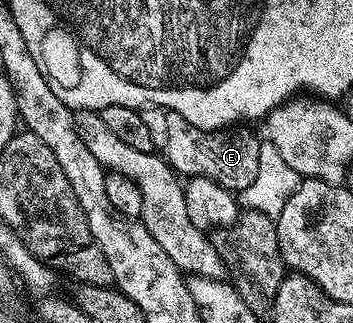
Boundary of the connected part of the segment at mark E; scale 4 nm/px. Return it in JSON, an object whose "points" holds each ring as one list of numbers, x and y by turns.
{"points":[[167,112,167,123,168,143,164,157,175,173,187,173,185,176,190,179,206,177,231,191,242,190,256,179,260,141,246,130,249,128,201,129,188,123,188,119,184,119,178,113,171,112]]}

